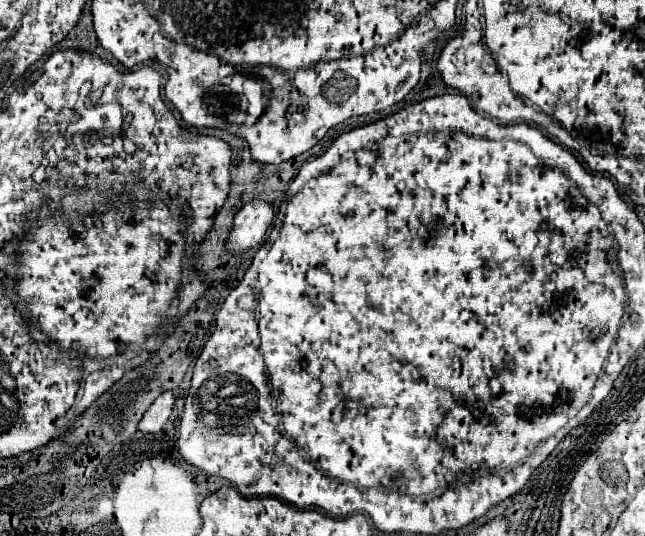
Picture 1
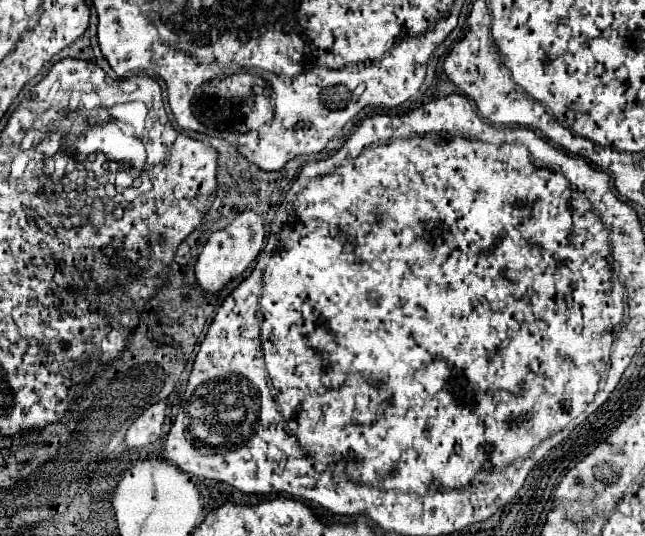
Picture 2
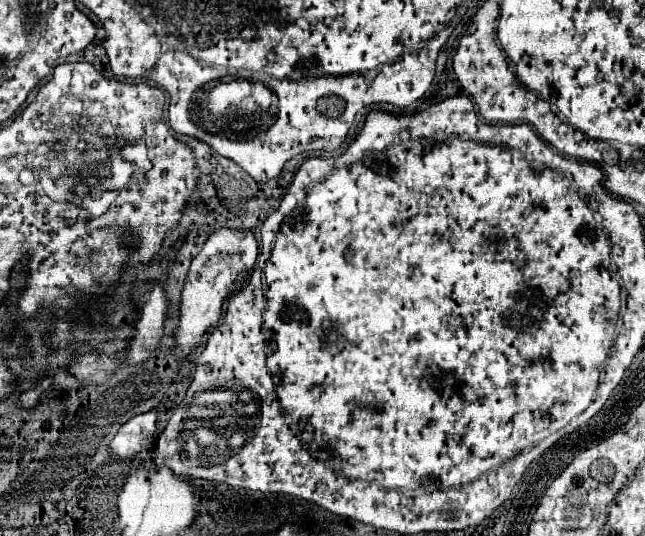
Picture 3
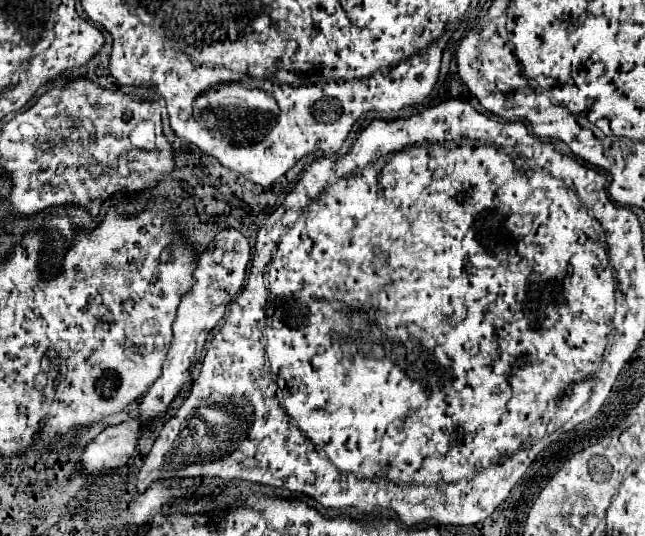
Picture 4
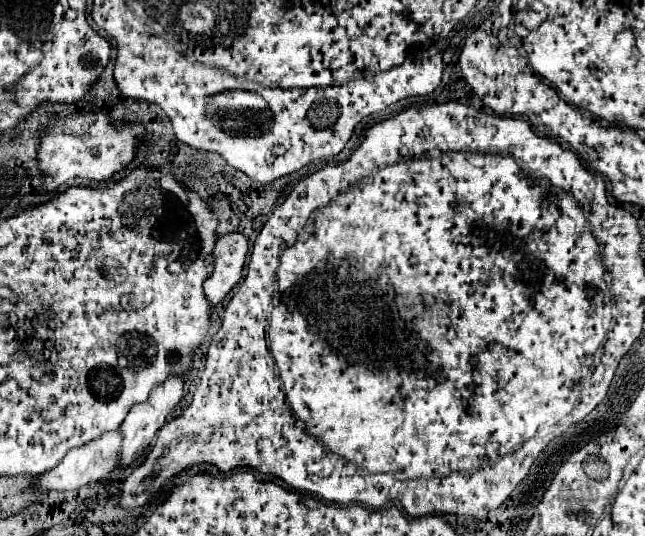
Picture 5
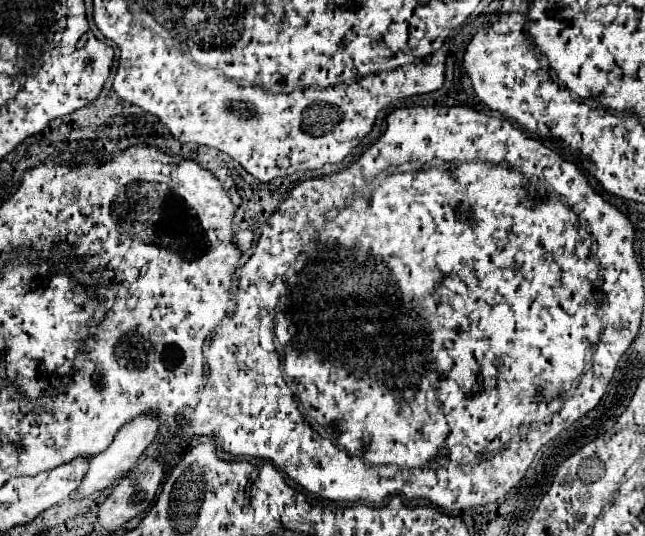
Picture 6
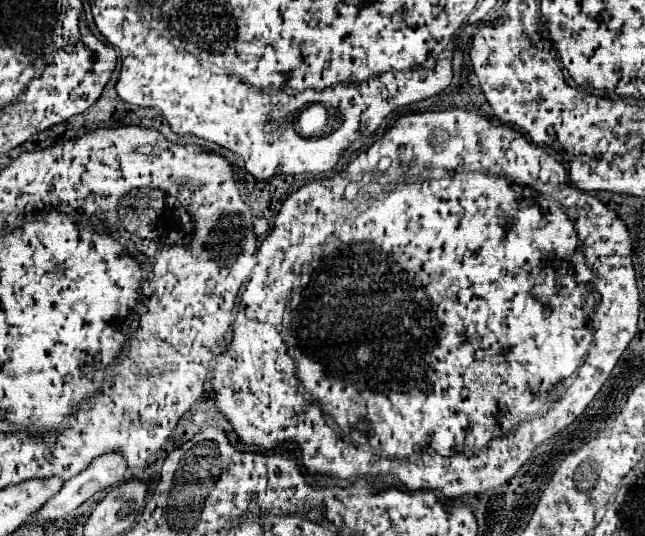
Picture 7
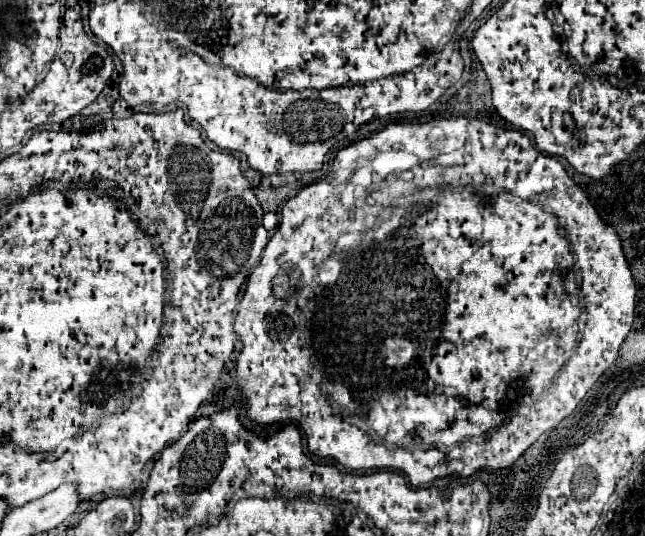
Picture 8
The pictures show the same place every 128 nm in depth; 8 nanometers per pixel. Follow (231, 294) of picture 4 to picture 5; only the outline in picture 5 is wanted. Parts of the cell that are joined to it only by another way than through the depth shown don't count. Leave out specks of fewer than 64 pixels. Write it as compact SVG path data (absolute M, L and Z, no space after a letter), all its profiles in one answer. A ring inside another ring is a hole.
M238 232L224 234L216 240L212 254L206 258L208 264L214 266L214 272L204 280L204 296L206 296L210 306L218 306L228 296L228 292L240 282L242 268L244 268L244 262L246 262L246 254L248 254L248 240ZM168 376L162 384L158 384L146 402L142 404L134 404L132 410L128 412L124 424L120 426L120 432L124 436L124 444L122 444L122 454L120 454L120 468L128 468L134 460L142 458L142 454L146 452L146 448L150 446L150 442L156 438L156 432L166 424L166 416L174 410L174 406L180 402L182 398L182 388L184 388L184 376Z

